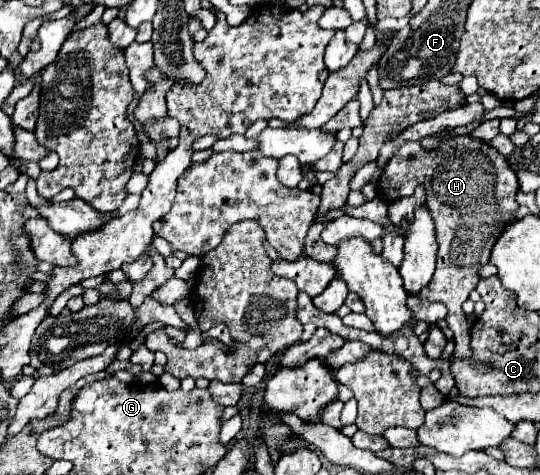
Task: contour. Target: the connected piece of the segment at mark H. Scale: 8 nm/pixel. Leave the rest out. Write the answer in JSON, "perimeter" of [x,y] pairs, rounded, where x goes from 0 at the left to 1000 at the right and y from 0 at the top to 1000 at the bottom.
{"perimeter":[[[813,278],[809,286],[817,291],[817,307],[813,307],[813,316],[802,316],[802,320],[787,320],[787,316],[780,312],[776,299],[750,299],[750,303],[739,312],[739,320],[717,341],[717,349],[713,349],[713,358],[709,358],[709,371],[706,371],[702,387],[698,387],[698,417],[713,421],[713,425],[728,425],[728,421],[735,421],[735,417],[761,413],[765,400],[772,396],[772,387],[787,387],[787,400],[791,400],[791,425],[787,425],[787,429],[791,429],[794,446],[802,451],[802,463],[806,463],[806,476],[809,476],[809,514],[813,514],[813,531],[809,531],[809,568],[806,568],[798,594],[794,594],[783,611],[776,611],[776,619],[769,619],[769,623],[776,623],[780,632],[817,636],[817,640],[828,644],[828,653],[831,653],[828,678],[831,678],[831,691],[843,699],[843,741],[839,741],[839,758],[865,758],[865,754],[876,754],[876,749],[872,749],[872,728],[869,728],[869,686],[872,686],[872,682],[865,678],[865,669],[861,669],[854,644],[857,644],[857,636],[869,627],[869,615],[880,611],[880,602],[883,602],[883,594],[887,594],[887,577],[883,577],[883,573],[887,573],[887,564],[891,564],[894,556],[906,552],[906,535],[909,535],[909,522],[913,522],[917,505],[920,505],[924,493],[935,484],[935,476],[939,476],[946,463],[954,463],[954,446],[957,446],[957,438],[961,438],[961,429],[954,425],[954,404],[961,400],[961,387],[957,387],[954,362],[939,349],[939,333],[935,333],[931,324],[924,324],[917,312],[909,312],[906,303],[887,299],[887,295],[872,291],[872,286],[828,286],[828,278]]]}

